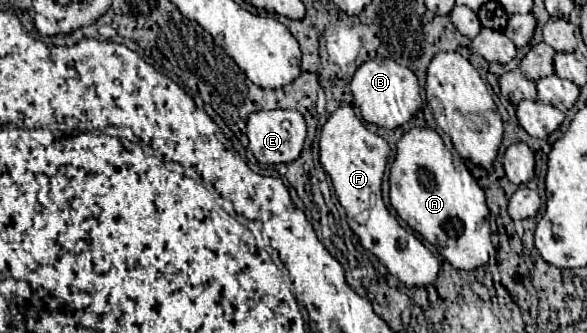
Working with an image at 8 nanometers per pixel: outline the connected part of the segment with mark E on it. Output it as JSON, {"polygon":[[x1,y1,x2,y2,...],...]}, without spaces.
{"polygon":[[261,110,253,112,247,120,249,148,261,164,287,164,301,156,307,130,305,120,297,110]]}

